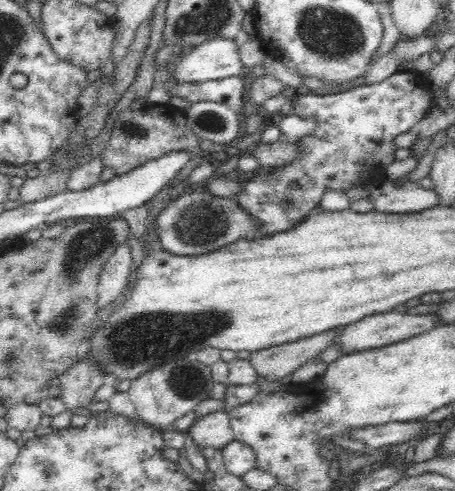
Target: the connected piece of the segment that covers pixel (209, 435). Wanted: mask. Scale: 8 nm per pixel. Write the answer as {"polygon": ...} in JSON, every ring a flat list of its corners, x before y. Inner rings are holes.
{"polygon":[[228,410,197,417,187,431,197,446,221,449,234,440]]}

